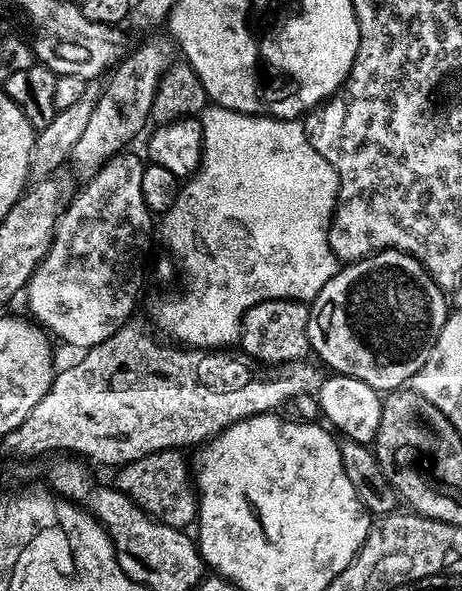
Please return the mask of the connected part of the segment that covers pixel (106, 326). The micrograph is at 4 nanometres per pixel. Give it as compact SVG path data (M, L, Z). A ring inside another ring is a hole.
M113 155L101 166L99 173L84 184L69 201L57 227L53 240L41 264L29 278L27 296L29 311L50 331L73 347L88 349L107 341L133 314L137 293L143 281L143 265L151 245L151 231L155 229L153 213L147 209L142 193L144 162L135 155Z

